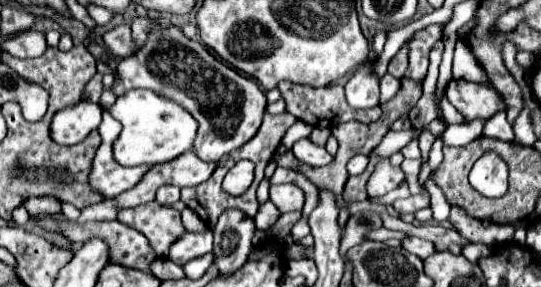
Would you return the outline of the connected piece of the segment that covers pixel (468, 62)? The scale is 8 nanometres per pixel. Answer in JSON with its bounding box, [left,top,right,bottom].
[453,16,493,88]

